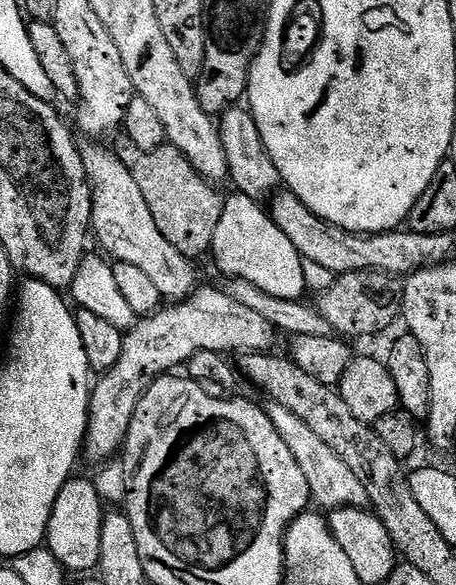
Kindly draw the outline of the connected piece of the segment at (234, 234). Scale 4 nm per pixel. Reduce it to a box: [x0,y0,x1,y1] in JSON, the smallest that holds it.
[212,192,307,301]

